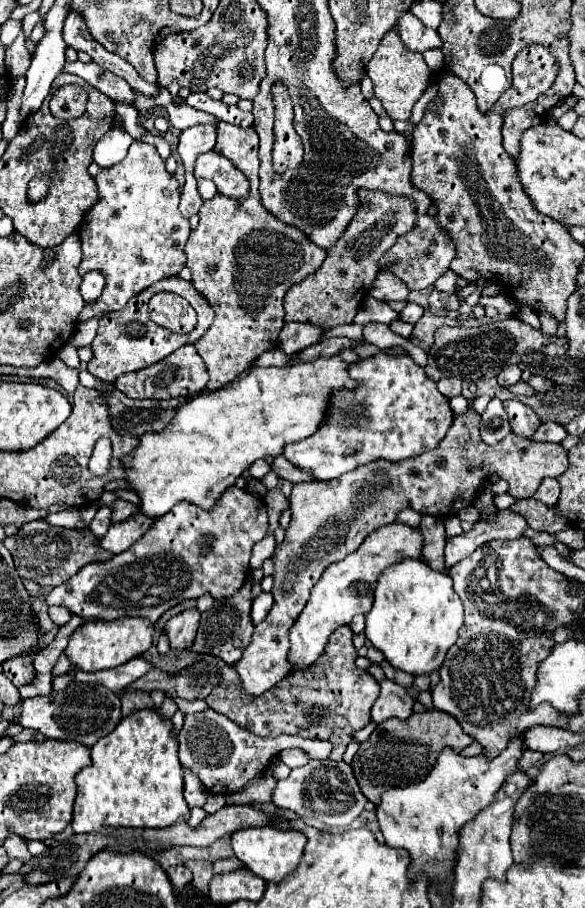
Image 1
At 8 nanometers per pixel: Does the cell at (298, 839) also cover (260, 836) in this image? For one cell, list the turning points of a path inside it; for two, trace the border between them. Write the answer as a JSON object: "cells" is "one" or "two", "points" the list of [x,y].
{"cells":"one","points":[[279,839]]}

